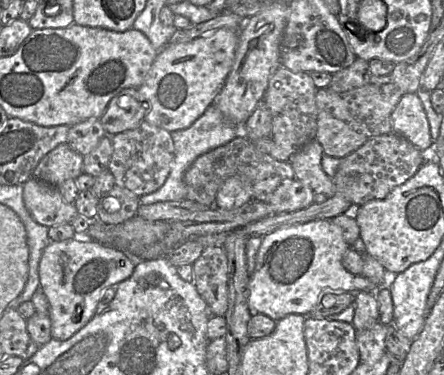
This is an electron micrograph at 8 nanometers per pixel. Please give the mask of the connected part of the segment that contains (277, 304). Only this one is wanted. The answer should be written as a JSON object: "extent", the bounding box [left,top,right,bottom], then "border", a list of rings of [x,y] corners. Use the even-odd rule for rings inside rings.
{"extent":[248,220,375,321],"border":[[[331,220],[311,222],[277,229],[263,237],[256,256],[254,272],[248,284],[248,303],[252,313],[260,313],[278,321],[290,314],[307,317],[327,293],[375,292],[375,286],[362,275],[353,275],[342,264],[345,252],[350,248],[341,230]]]}

